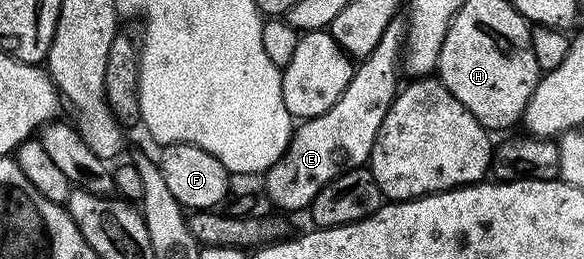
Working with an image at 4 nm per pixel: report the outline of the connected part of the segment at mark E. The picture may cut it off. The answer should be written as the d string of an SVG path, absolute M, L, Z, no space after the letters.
M397 16L389 22L380 43L369 57L362 59L354 69L337 102L327 112L304 119L294 129L286 153L263 176L265 192L277 207L304 211L329 180L335 179L343 170L358 169L368 163L373 141L399 91L397 72L405 41L406 21Z

